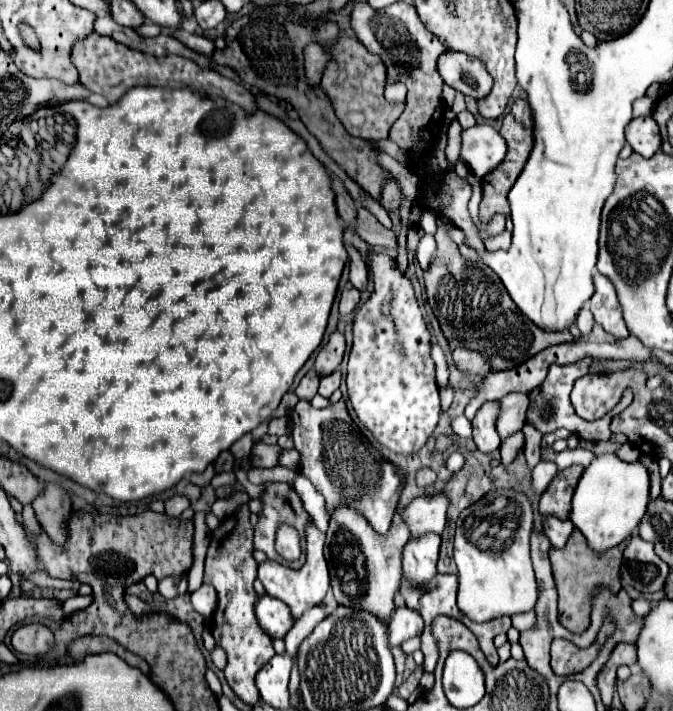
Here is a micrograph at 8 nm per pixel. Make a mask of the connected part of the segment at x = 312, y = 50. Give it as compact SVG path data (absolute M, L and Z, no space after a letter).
M312 42L304 48L304 70L306 70L308 86L318 86L318 80L322 78L322 70L326 62L328 62L328 56L320 44Z

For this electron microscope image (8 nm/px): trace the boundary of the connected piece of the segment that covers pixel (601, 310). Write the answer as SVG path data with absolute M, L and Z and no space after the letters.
M596 270L594 272L594 286L596 286L596 292L590 298L590 310L594 314L594 320L606 332L610 332L618 338L626 338L628 328L626 328L626 322L624 322L624 316L622 316L622 306L616 298L616 290L614 290L612 282Z

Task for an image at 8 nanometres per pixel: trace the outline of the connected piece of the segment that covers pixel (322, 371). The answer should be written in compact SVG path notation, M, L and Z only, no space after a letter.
M334 332L330 336L330 340L326 342L326 346L322 346L318 356L316 356L316 372L320 376L332 374L338 368L338 364L342 362L342 358L344 358L344 350L346 350L344 336L340 332Z

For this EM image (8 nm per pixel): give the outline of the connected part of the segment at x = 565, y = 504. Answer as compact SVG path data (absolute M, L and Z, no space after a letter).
M570 466L550 482L550 486L540 498L542 516L556 516L560 520L568 520L572 510L572 496L582 472L584 472L584 466Z

